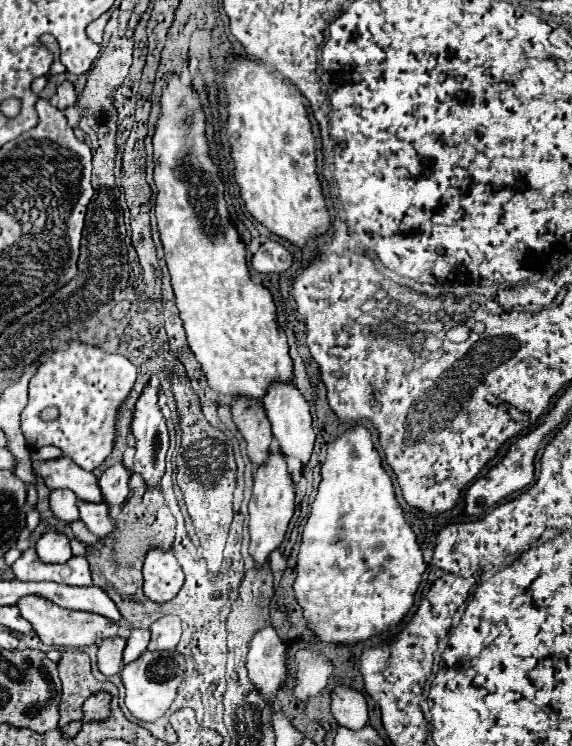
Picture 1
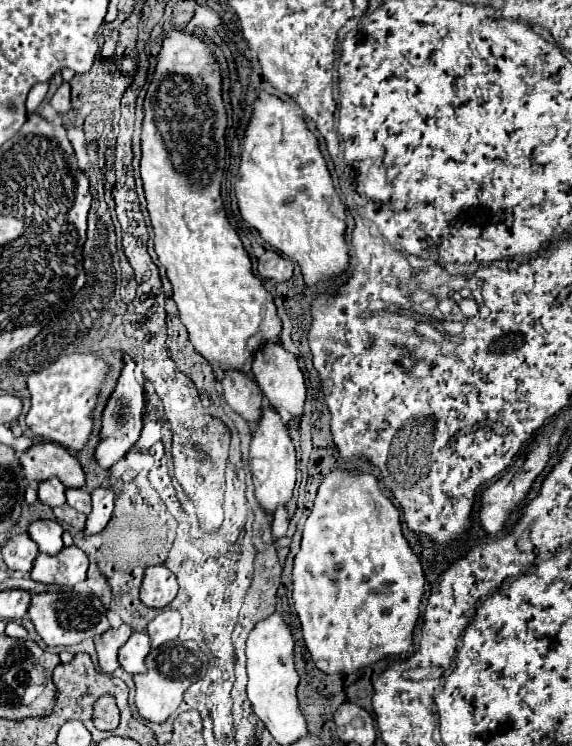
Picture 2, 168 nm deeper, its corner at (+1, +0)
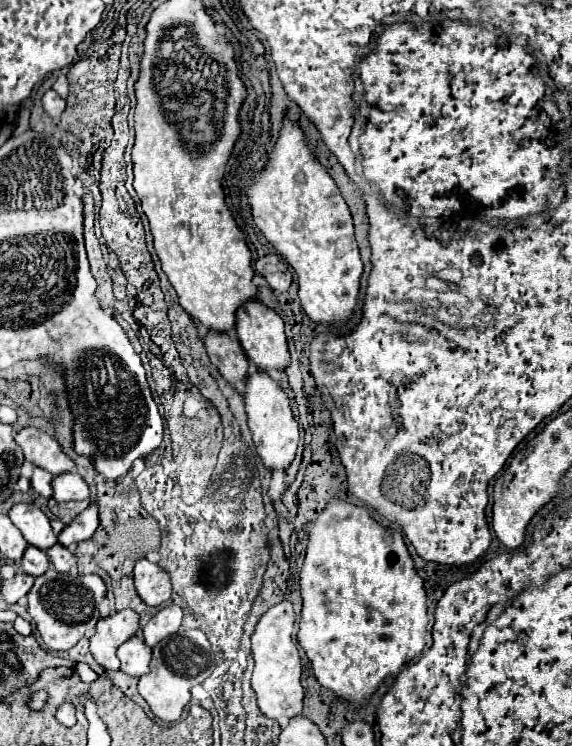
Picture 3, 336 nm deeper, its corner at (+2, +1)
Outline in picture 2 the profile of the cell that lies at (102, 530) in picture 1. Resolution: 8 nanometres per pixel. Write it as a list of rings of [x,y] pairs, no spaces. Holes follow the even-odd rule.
[[[73,487],[65,489],[65,497],[67,497],[67,503],[77,511],[83,511],[83,513],[91,511],[91,495],[85,489],[73,489]]]

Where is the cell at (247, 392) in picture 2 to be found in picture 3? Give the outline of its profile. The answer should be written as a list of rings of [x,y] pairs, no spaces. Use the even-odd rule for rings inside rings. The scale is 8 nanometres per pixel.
[[[208,332],[206,334],[206,352],[210,356],[210,362],[218,366],[218,372],[222,378],[236,390],[242,390],[248,378],[248,358],[238,344],[238,340],[230,334],[220,332]]]

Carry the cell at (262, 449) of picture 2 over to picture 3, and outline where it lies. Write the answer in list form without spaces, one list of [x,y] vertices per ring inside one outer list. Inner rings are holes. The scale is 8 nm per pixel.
[[[252,370],[246,380],[244,402],[246,402],[248,428],[252,432],[252,442],[256,446],[258,456],[262,458],[262,464],[268,470],[274,470],[274,468],[286,470],[292,464],[296,456],[296,448],[298,448],[298,424],[290,410],[288,396],[280,388],[280,384],[276,384],[268,374]]]

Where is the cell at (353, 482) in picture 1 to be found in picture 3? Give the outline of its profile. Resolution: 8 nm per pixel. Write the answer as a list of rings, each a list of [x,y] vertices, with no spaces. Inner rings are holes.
[[[332,498],[328,500],[326,508],[322,510],[322,514],[314,520],[310,536],[308,536],[308,546],[306,546],[306,556],[304,556],[304,566],[300,570],[300,594],[302,594],[302,616],[300,616],[300,630],[298,630],[298,642],[304,648],[306,656],[312,662],[312,670],[316,680],[332,690],[338,698],[342,700],[352,700],[352,702],[364,702],[368,696],[372,696],[380,682],[388,676],[388,674],[398,674],[410,660],[414,660],[416,656],[420,656],[426,648],[426,628],[428,628],[428,614],[426,614],[426,592],[424,592],[424,582],[418,576],[412,556],[404,544],[404,538],[398,530],[382,526],[378,520],[374,520],[370,516],[368,508],[350,504],[346,500],[338,500]]]

